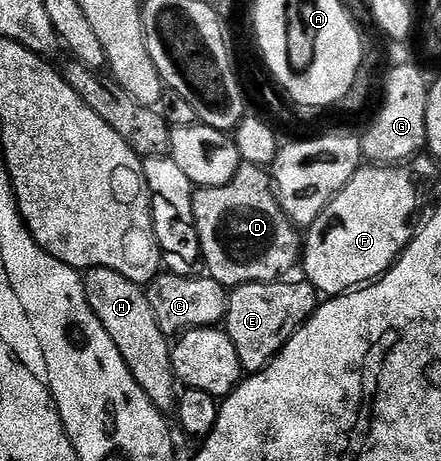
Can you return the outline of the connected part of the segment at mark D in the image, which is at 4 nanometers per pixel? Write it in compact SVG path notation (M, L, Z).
M243 163L235 174L235 179L220 188L200 187L192 197L192 217L197 237L199 238L199 255L207 266L206 274L216 279L228 289L234 289L250 283L273 283L282 280L291 270L296 270L301 259L303 239L294 223L279 208L269 175L264 168L254 163Z

